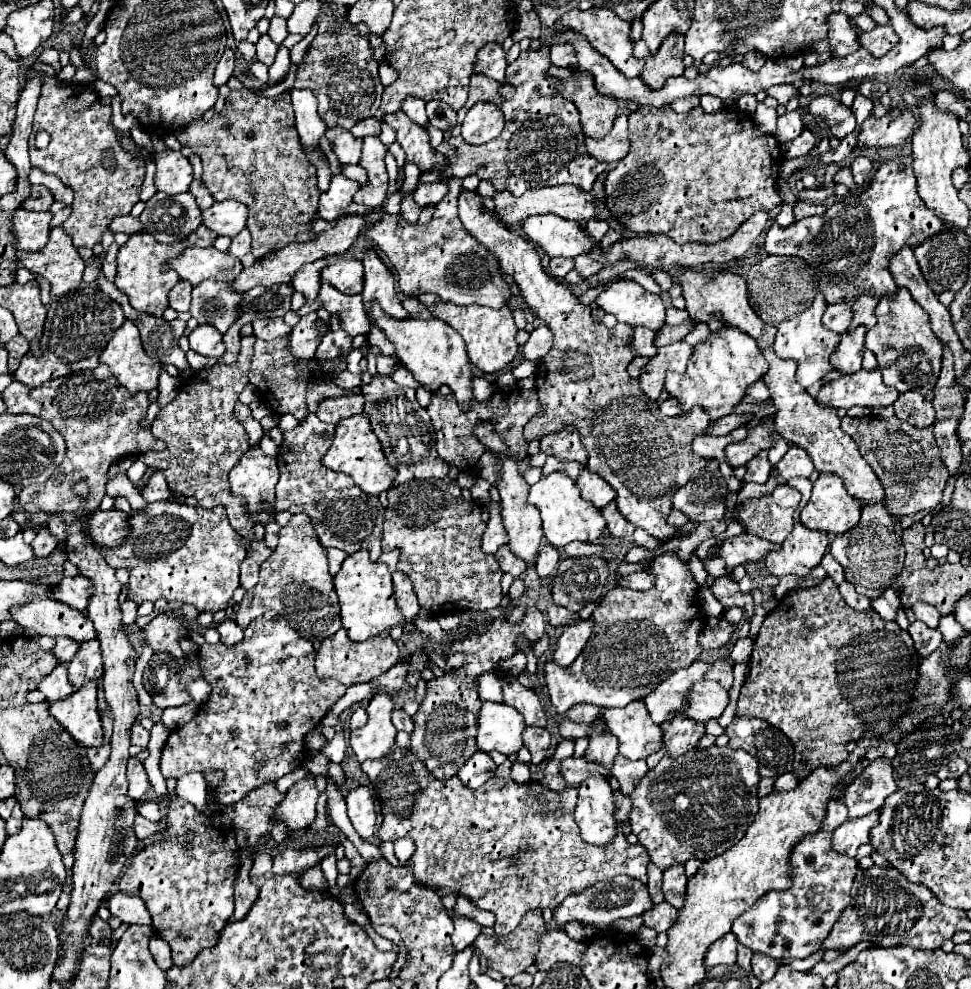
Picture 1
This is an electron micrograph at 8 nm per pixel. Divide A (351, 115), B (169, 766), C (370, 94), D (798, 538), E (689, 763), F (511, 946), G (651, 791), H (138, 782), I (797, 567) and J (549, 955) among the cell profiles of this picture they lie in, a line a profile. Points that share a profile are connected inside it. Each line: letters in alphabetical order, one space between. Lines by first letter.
A C
B
D I
E G
F
H
J

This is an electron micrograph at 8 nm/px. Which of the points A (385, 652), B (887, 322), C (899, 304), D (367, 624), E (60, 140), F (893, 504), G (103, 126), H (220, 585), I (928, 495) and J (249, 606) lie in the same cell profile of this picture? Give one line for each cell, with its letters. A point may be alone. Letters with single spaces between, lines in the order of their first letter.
A
B C
D
E G
F I
H
J

